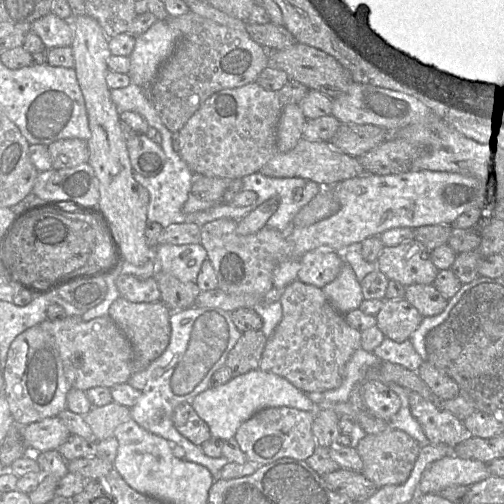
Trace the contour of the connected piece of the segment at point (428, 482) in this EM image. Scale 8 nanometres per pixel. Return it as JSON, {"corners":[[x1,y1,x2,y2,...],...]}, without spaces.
{"corners":[[451,452,425,469,420,478,418,495,439,494,450,486,472,486,489,476,488,464,462,459]]}

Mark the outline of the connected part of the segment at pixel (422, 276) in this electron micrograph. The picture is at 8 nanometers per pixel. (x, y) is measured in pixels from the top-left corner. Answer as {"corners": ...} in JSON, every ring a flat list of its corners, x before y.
{"corners":[[415,239,405,240,397,246,384,246,375,264,389,280,400,282,405,287,432,284,439,271,427,248]]}

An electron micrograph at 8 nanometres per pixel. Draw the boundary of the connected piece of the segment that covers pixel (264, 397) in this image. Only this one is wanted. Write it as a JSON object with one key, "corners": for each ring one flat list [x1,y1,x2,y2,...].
{"corners":[[259,368,232,377,223,385,207,388,193,399,191,405,199,417,209,425,211,435,224,441,234,437,238,427,244,421,264,408,286,406,313,411,314,415,317,410,317,405,310,400,308,395,288,380]]}

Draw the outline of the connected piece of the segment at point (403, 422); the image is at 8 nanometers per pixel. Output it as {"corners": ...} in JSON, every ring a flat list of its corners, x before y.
{"corners":[[384,383,400,398,400,409,387,423,391,429,397,429,407,433,410,437,416,440,420,447,430,444,425,436,420,424,412,416,409,406,408,392,405,388,394,384]]}

